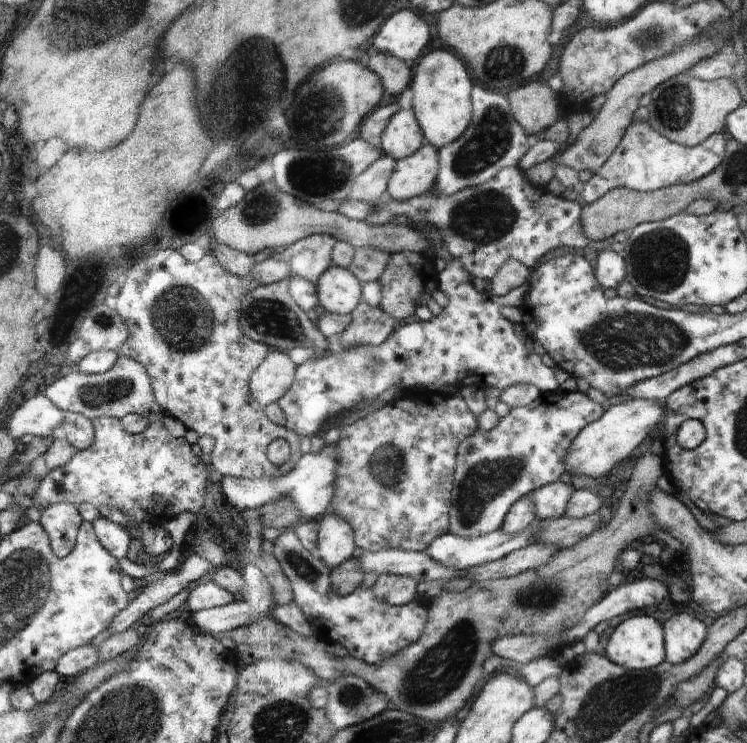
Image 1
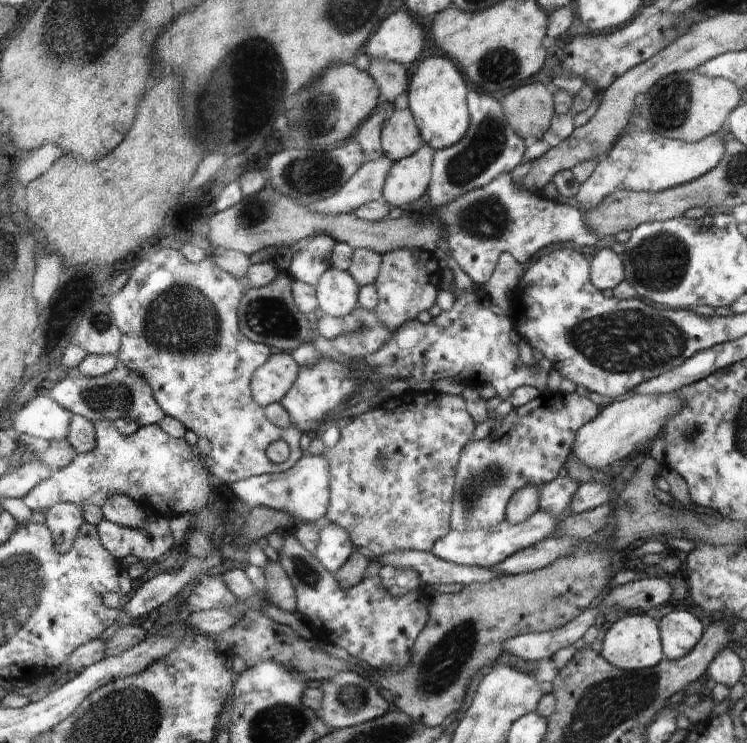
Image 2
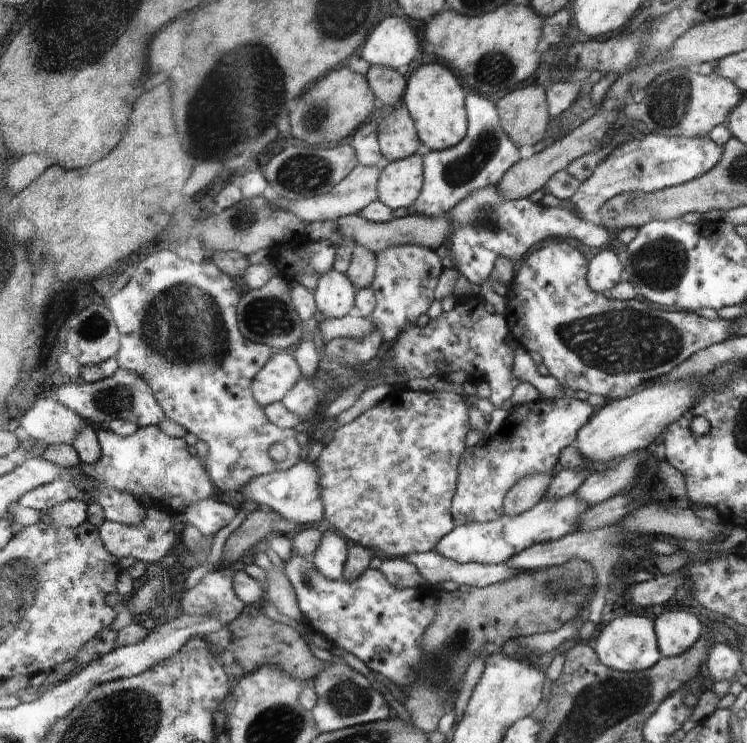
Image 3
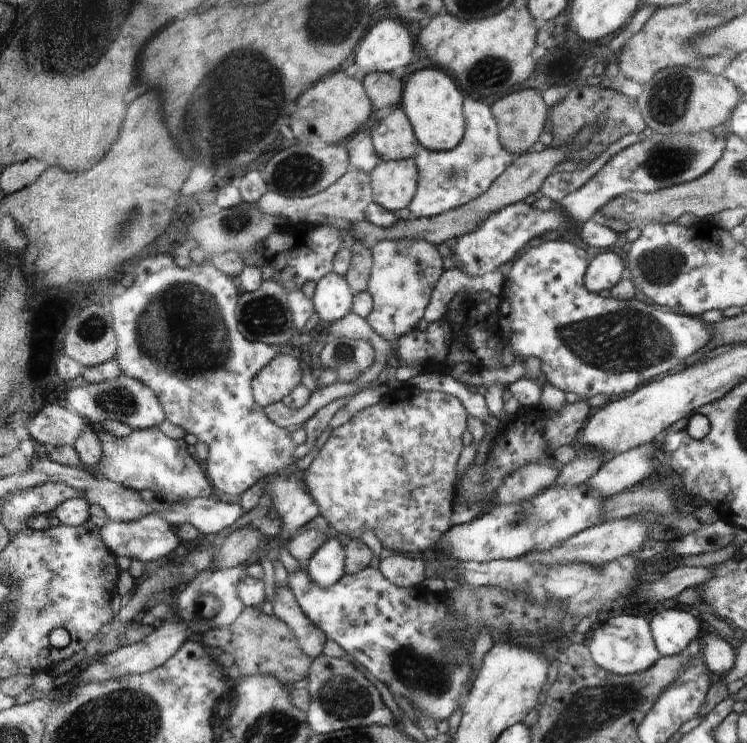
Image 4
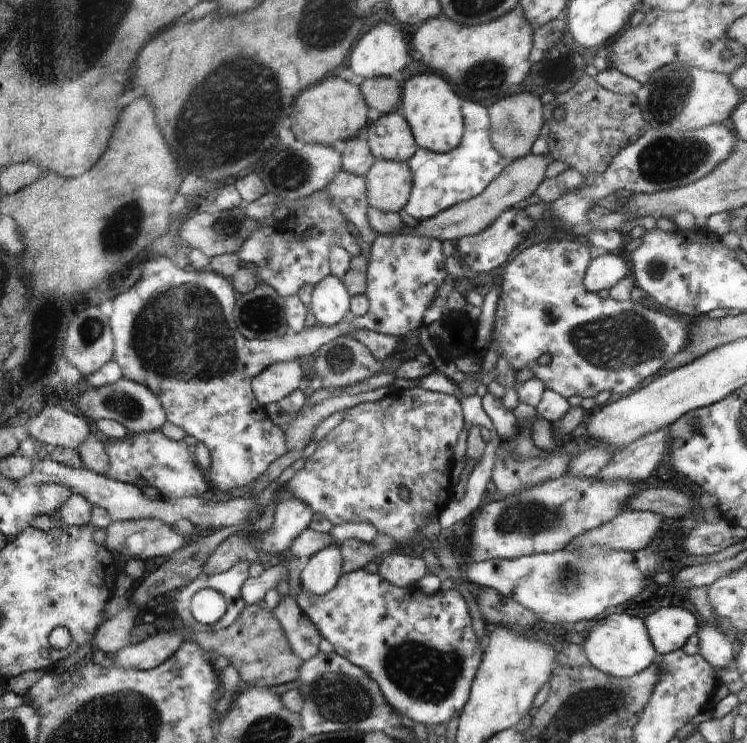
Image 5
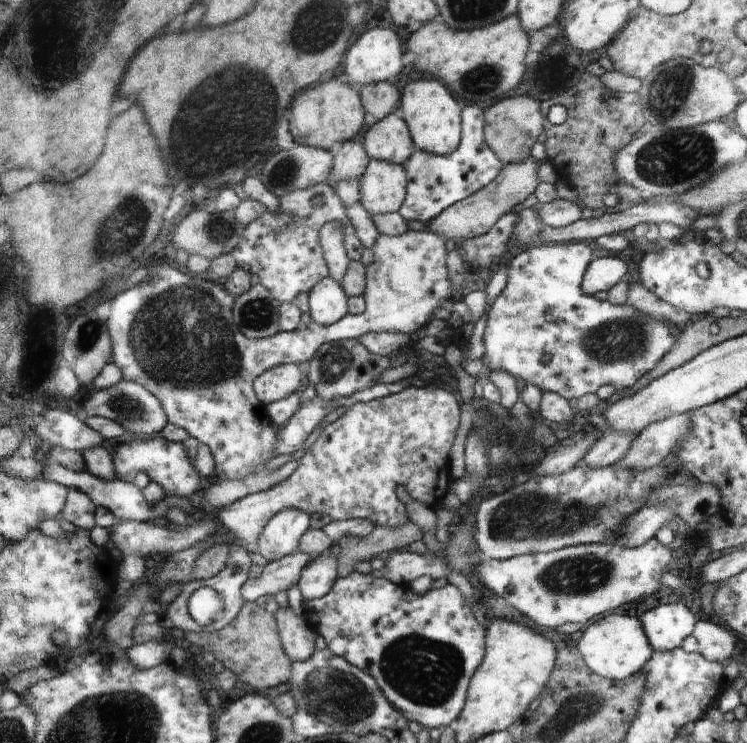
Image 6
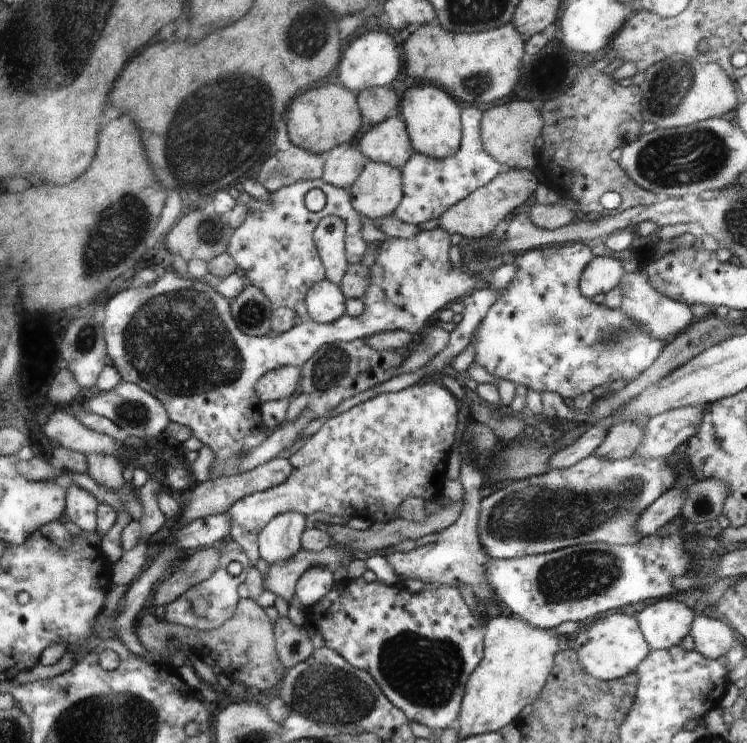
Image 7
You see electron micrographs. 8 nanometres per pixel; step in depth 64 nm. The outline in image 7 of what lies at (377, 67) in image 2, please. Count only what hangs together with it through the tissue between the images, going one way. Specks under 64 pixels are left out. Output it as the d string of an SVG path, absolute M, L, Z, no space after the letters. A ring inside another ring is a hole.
M392 86L365 88L358 91L357 97L362 116L365 116L372 126L385 121L399 106L398 96L392 90Z

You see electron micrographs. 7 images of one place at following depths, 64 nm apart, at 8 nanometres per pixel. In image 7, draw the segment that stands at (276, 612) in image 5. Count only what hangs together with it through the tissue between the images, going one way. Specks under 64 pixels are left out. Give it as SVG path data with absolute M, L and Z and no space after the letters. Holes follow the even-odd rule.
M288 617L275 620L273 633L279 659L287 669L310 658L315 651L304 626L299 628Z

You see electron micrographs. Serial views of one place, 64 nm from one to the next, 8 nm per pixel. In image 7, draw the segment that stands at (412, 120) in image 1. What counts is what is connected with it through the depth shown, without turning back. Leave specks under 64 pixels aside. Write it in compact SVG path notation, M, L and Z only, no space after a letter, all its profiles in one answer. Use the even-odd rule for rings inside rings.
M396 113L370 128L362 136L358 148L370 161L399 169L405 166L415 152L408 126Z

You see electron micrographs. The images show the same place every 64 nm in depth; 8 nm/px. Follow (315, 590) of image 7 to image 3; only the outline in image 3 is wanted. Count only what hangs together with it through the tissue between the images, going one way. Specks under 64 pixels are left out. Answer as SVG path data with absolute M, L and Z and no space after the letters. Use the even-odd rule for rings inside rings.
M324 531L320 544L312 556L312 563L315 564L315 570L320 571L323 577L334 580L340 579L350 546L351 543L342 534L336 533L335 531Z

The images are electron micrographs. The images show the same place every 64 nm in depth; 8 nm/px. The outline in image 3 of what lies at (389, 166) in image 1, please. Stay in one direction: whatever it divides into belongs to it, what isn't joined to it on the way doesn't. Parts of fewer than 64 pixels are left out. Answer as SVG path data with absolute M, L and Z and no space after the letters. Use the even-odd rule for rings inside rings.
M359 165L352 170L334 189L324 195L319 195L302 201L288 201L280 197L277 200L271 200L277 207L286 209L293 213L295 217L303 222L321 222L337 221L340 218L349 215L359 215L359 211L364 209L368 204L375 202L379 198L377 185L383 168L378 166Z

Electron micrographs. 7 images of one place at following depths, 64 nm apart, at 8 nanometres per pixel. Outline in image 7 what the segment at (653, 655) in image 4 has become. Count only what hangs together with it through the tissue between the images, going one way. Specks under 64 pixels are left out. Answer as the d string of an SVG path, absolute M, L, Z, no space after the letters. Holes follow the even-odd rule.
M616 612L590 623L586 628L580 627L577 632L580 634L572 635L573 651L577 652L585 671L600 680L621 679L634 673L651 654L652 648L647 643L636 616Z

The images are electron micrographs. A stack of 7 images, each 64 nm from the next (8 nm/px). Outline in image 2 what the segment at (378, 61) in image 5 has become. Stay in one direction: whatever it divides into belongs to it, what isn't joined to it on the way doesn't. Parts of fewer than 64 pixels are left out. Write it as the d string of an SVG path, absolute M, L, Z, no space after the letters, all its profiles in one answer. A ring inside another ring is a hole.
M406 12L392 14L390 20L382 22L381 26L378 36L374 36L368 44L371 60L376 58L406 66L420 56L424 32Z

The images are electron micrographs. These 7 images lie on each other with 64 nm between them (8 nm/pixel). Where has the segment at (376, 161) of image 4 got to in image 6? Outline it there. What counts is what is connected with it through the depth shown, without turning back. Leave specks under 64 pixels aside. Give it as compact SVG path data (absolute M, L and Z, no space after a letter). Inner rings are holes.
M346 141L333 149L333 170L326 184L334 186L338 181L360 179L371 161L365 146L359 141Z

